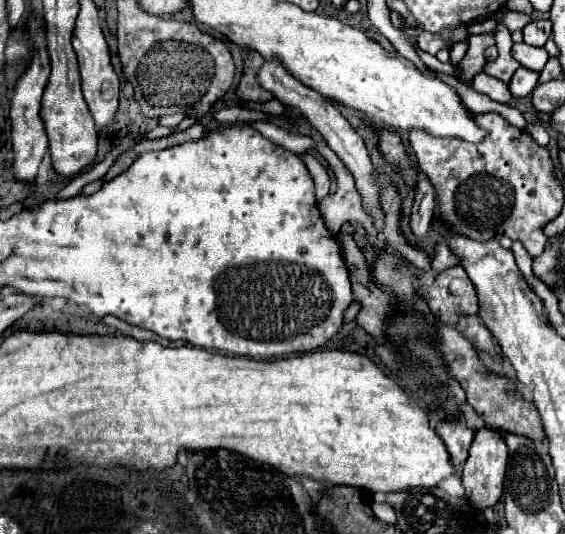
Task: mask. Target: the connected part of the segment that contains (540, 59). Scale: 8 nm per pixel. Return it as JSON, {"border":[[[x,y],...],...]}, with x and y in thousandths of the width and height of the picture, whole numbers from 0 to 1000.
{"border":[[[908,82],[908,109],[922,120],[922,124],[929,124],[929,127],[936,127],[936,131],[947,131],[947,135],[958,135],[961,131],[961,124],[965,124],[965,116],[968,116],[968,97],[965,97],[965,90],[947,90],[947,86],[933,86],[933,82]]]}

